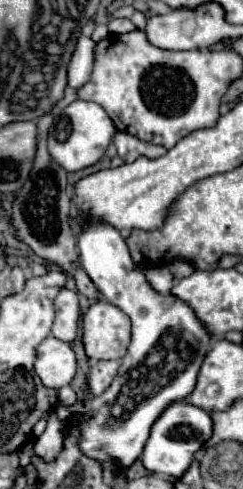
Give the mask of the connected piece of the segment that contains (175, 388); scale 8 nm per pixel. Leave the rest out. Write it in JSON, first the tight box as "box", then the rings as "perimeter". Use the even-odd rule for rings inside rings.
{"box":[57,221,213,467],"perimeter":[[[99,221],[85,223],[77,233],[77,243],[81,249],[81,265],[97,285],[99,293],[131,317],[133,337],[121,369],[105,393],[89,401],[79,401],[71,407],[57,407],[57,413],[63,423],[69,423],[69,419],[79,413],[85,417],[81,433],[83,453],[95,457],[97,461],[129,467],[143,453],[149,431],[161,413],[171,403],[185,401],[195,389],[201,363],[211,349],[213,337],[183,299],[171,293],[157,293],[149,285],[143,269],[133,263],[127,243],[117,229]],[[121,395],[131,401],[131,411],[125,411],[125,419],[115,419],[111,407]]]}

